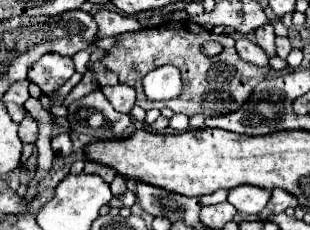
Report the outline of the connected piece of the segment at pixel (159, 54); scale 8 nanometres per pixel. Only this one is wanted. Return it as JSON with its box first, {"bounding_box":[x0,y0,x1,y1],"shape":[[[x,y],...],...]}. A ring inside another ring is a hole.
{"bounding_box":[102,21,280,117],"shape":[[[166,21],[162,25],[142,29],[136,33],[124,33],[118,37],[118,43],[114,45],[114,49],[108,51],[108,57],[102,59],[102,63],[110,71],[118,73],[120,83],[136,89],[136,95],[138,95],[136,105],[140,105],[142,109],[152,109],[152,107],[160,109],[160,103],[150,103],[142,91],[144,75],[160,65],[178,67],[182,71],[184,91],[178,99],[172,99],[164,105],[168,105],[174,113],[184,113],[188,117],[192,117],[196,113],[202,113],[206,117],[228,115],[228,113],[240,109],[248,101],[248,95],[252,95],[252,87],[256,87],[256,83],[260,83],[260,79],[274,77],[276,73],[280,73],[274,69],[260,69],[252,63],[242,61],[236,53],[234,39],[230,35],[212,35],[202,25],[196,25],[192,21]],[[210,41],[220,43],[224,47],[222,53],[208,57],[202,51],[202,47]]]}

